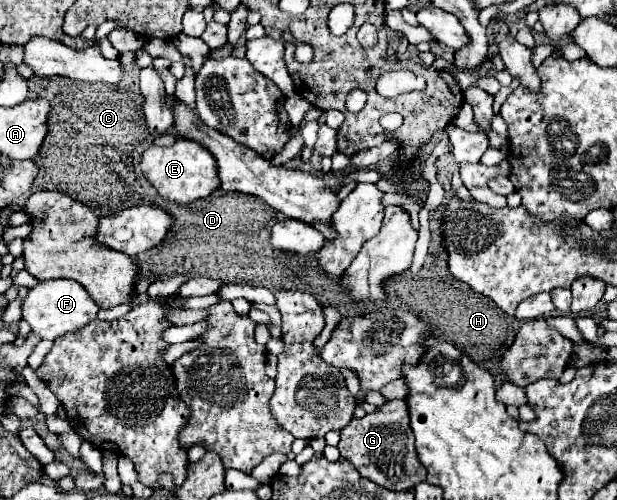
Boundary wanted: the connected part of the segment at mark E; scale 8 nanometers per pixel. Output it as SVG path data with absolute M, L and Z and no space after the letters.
M178 139L172 147L150 145L142 155L140 171L148 179L148 183L158 191L160 197L178 205L190 205L198 199L204 199L220 185L214 157L204 147L184 139Z

